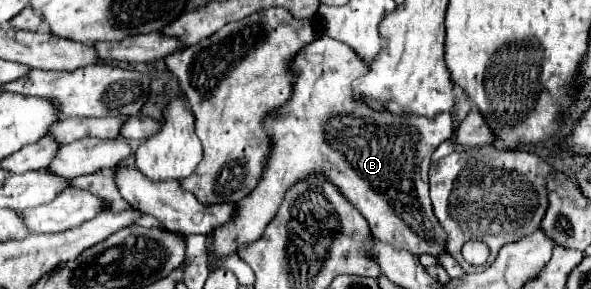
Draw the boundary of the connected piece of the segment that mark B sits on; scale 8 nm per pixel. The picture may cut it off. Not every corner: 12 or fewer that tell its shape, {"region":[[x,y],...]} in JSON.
{"region":[[318,36],[264,126],[270,158],[214,256],[254,242],[326,174],[372,234],[444,254],[428,196],[434,120],[354,100],[352,48]]}

